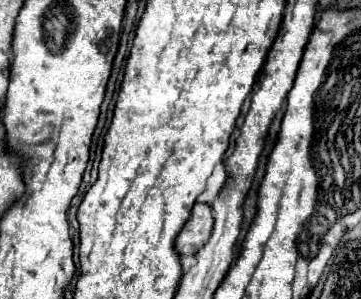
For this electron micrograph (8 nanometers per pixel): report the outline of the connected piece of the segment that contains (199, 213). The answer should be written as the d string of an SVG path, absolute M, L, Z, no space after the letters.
M196 203L192 207L192 215L184 229L176 237L176 251L180 255L196 255L196 251L210 239L214 225L212 209L206 203Z

